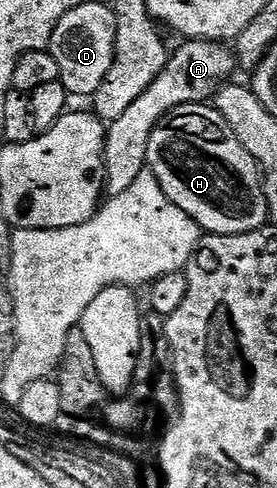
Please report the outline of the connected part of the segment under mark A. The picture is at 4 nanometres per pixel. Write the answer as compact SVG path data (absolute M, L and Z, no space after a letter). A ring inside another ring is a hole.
M186 40L175 52L173 49L172 55L167 59L164 70L156 78L156 82L152 82L152 86L148 86L148 90L144 90L144 94L140 94L140 98L136 98L136 102L132 102L132 106L128 106L128 111L120 114L120 118L109 121L106 129L104 158L102 159L105 195L112 197L124 194L124 190L128 190L128 186L132 186L132 182L136 182L136 178L140 178L140 174L147 171L148 142L152 138L152 130L159 120L169 116L170 111L174 108L185 104L205 104L213 101L218 94L218 89L233 77L230 76L233 72L236 72L236 61L233 51L225 43L213 40Z

